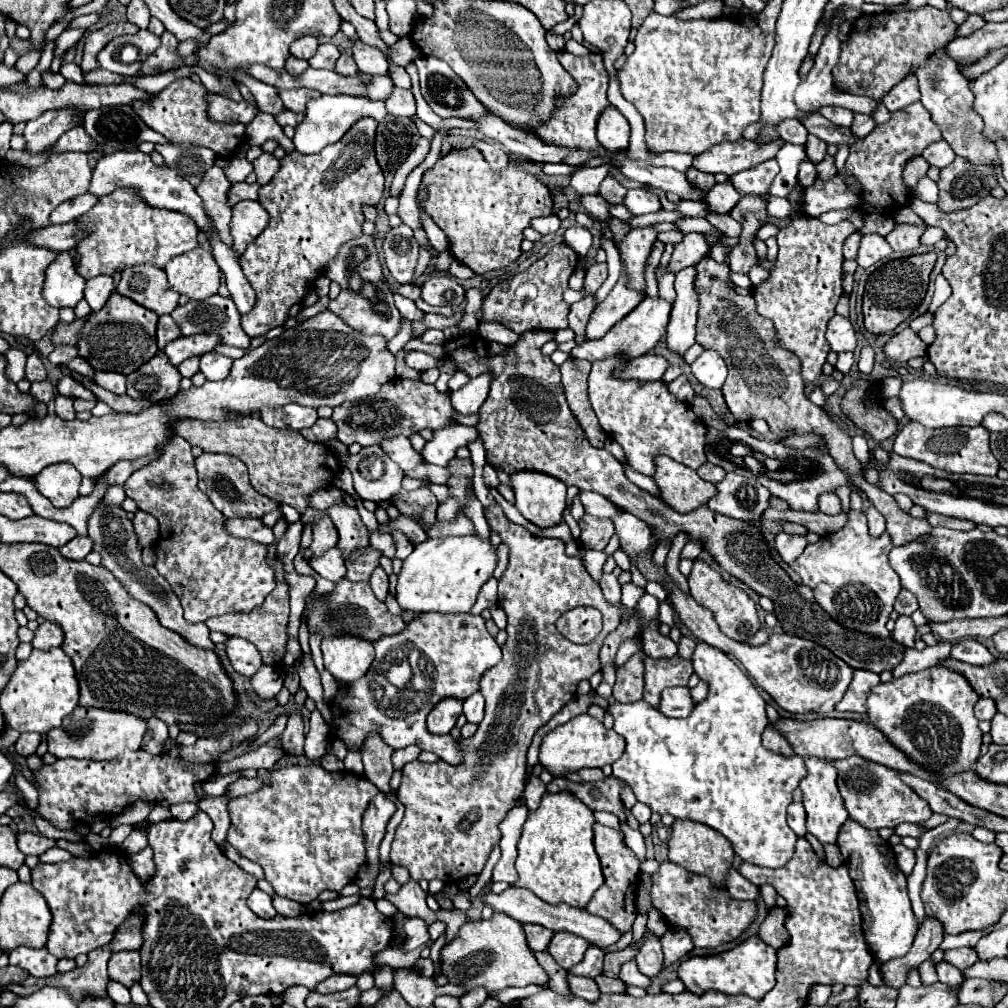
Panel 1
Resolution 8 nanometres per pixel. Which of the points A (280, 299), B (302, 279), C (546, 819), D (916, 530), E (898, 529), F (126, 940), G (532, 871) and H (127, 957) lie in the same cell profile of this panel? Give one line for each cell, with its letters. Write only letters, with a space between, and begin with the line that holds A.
A B
C G
D E
F
H

